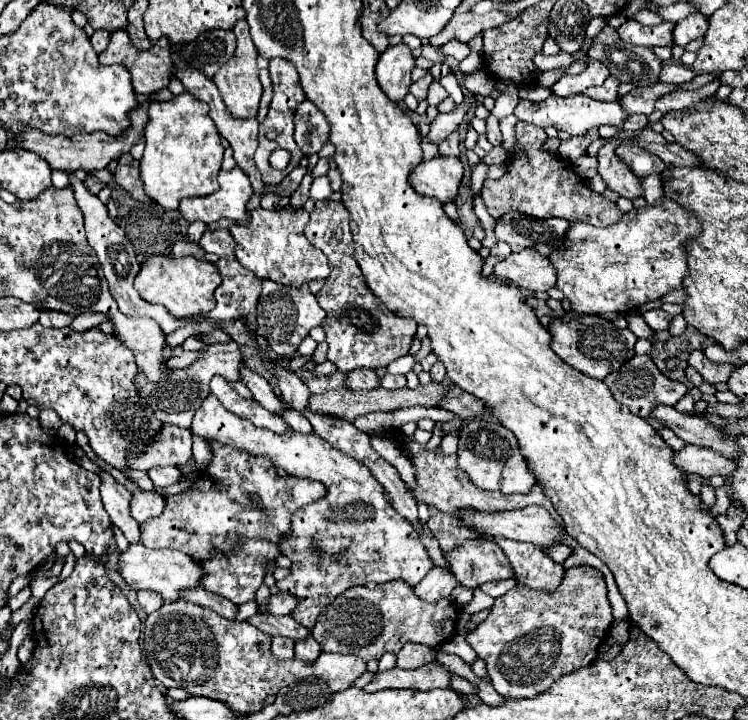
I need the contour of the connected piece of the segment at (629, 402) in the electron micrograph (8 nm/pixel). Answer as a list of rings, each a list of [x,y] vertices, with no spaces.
[[[634,356],[630,362],[626,362],[618,372],[612,372],[604,378],[604,384],[608,384],[608,388],[612,390],[614,398],[620,404],[626,404],[630,408],[632,414],[640,416],[640,418],[648,418],[648,412],[658,406],[658,404],[666,404],[666,406],[674,406],[684,394],[688,394],[688,388],[682,382],[670,380],[666,378],[656,364],[652,362],[650,356]]]

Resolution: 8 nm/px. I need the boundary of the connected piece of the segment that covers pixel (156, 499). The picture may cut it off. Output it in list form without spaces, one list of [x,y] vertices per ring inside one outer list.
[[[136,492],[130,502],[130,516],[136,522],[146,522],[164,510],[164,498],[158,492]]]

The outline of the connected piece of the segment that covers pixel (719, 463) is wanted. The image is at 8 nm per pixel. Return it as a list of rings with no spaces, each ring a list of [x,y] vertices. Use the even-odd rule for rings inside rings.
[[[684,446],[680,452],[674,452],[672,462],[686,474],[700,474],[704,478],[710,476],[728,476],[728,470],[732,470],[732,460],[724,458],[722,454],[716,454],[714,450],[700,450],[698,446]]]

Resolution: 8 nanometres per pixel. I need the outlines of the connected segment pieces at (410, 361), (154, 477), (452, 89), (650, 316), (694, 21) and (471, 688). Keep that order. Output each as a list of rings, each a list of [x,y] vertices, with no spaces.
[[[406,354],[406,356],[398,358],[396,362],[390,362],[388,372],[392,372],[392,374],[408,374],[412,370],[412,366],[414,366],[414,356]]]
[[[156,466],[146,472],[154,486],[170,486],[182,478],[182,474],[174,466]]]
[[[448,74],[446,78],[442,78],[440,82],[442,82],[442,86],[446,88],[448,96],[452,96],[452,98],[454,98],[454,102],[456,102],[456,104],[460,104],[460,102],[464,100],[464,94],[462,94],[462,90],[460,90],[460,86],[458,86],[458,82],[456,82],[456,78],[454,78],[452,74]]]
[[[650,310],[650,312],[642,314],[642,316],[644,316],[646,324],[648,324],[652,330],[668,330],[670,320],[672,320],[672,316],[670,316],[668,312],[664,312],[664,310]]]
[[[694,12],[690,16],[686,16],[682,22],[676,24],[674,28],[674,44],[678,46],[686,46],[692,40],[704,38],[708,30],[708,18],[700,12]]]
[[[452,673],[451,687],[456,691],[463,692],[465,694],[477,694],[478,692],[476,686],[455,673]]]

